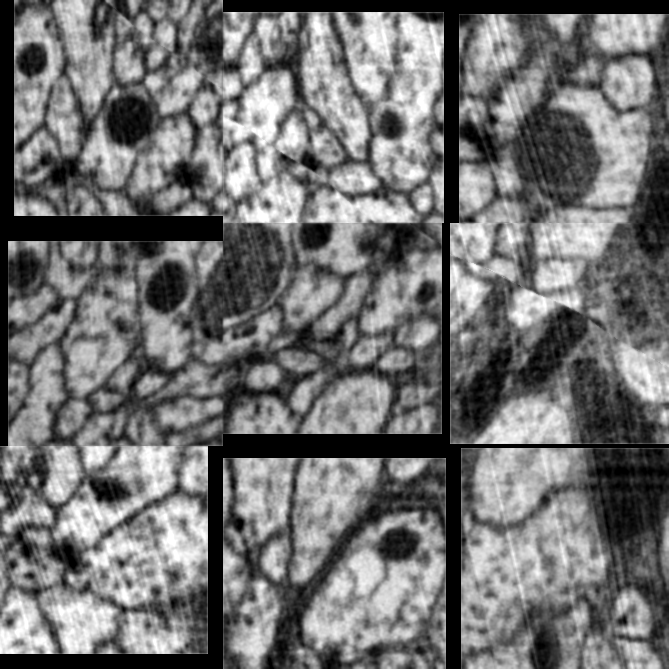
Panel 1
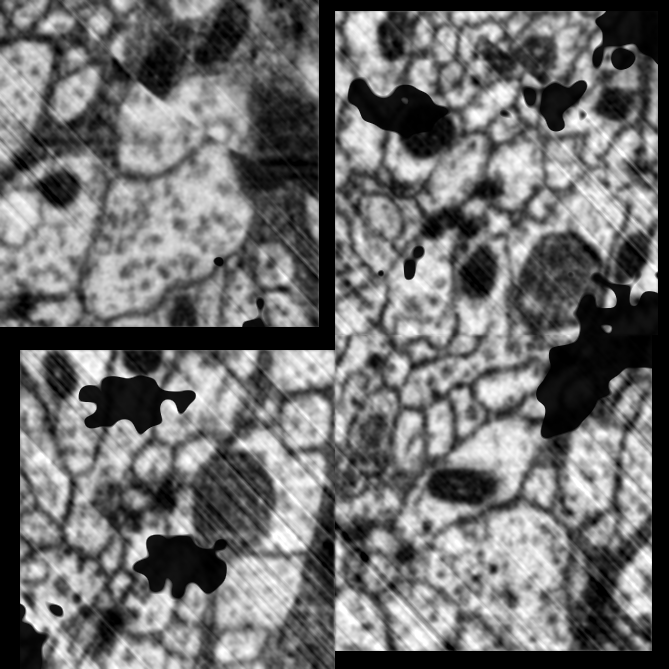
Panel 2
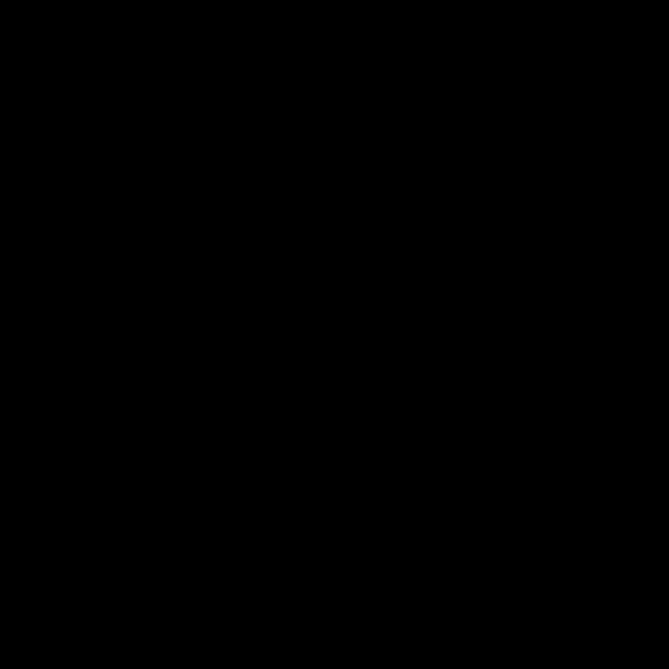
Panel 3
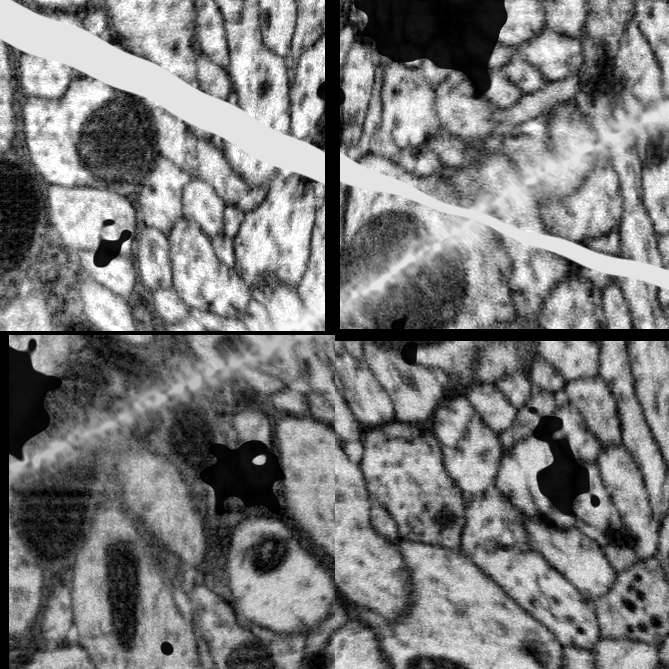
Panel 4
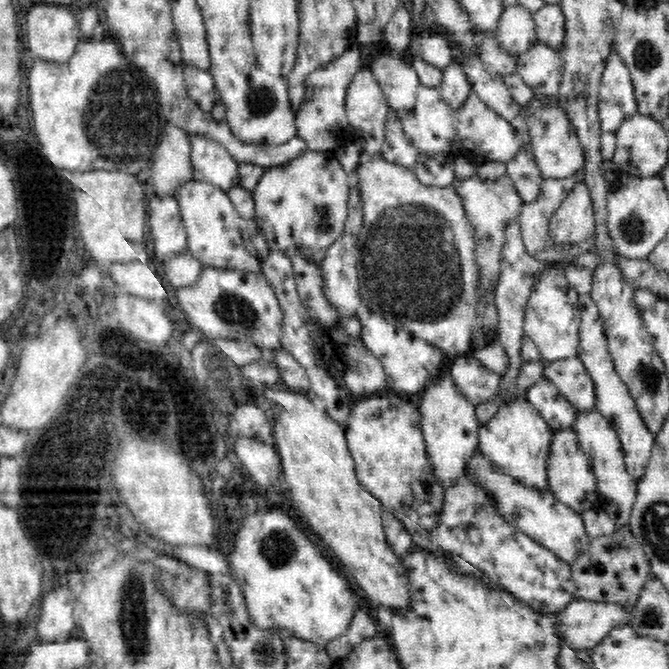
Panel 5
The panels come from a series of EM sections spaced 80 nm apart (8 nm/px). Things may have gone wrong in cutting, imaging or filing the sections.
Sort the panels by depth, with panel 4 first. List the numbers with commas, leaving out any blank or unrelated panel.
4, 5, 1, 2

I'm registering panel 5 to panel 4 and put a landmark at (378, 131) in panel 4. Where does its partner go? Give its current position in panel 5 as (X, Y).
(395, 142)

